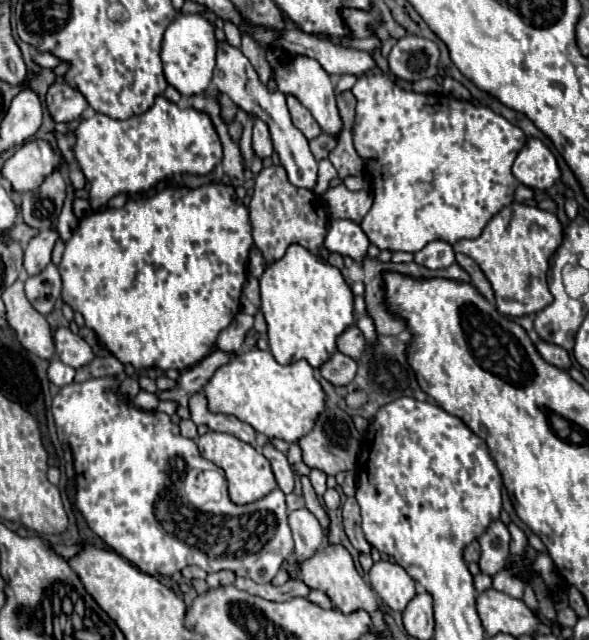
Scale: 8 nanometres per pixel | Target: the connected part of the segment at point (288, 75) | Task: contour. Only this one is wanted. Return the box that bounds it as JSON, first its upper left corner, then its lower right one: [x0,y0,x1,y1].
[276,55,342,135]

